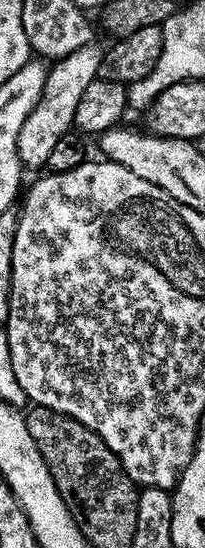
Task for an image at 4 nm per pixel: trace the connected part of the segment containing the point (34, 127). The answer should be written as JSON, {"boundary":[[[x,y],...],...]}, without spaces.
{"boundary":[[[90,43],[79,47],[79,51],[71,51],[71,55],[60,58],[54,64],[57,66],[50,71],[49,78],[43,81],[41,98],[35,111],[31,111],[27,123],[23,123],[23,131],[19,133],[19,155],[22,166],[48,166],[55,143],[59,143],[59,139],[63,139],[63,135],[74,128],[75,107],[79,107],[83,91],[87,91],[89,84],[100,74],[102,56],[102,46]]]}

